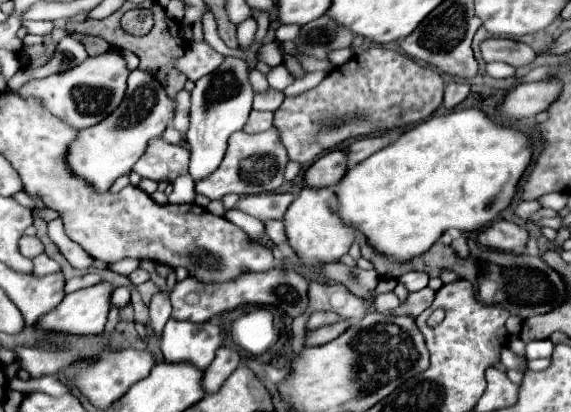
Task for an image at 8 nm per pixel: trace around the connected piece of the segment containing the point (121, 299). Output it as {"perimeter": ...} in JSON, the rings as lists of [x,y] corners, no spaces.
{"perimeter":[[[120,286],[120,288],[116,288],[116,290],[112,292],[112,304],[114,304],[114,306],[122,308],[122,306],[126,306],[128,302],[130,302],[130,290],[128,290],[128,288]]]}

